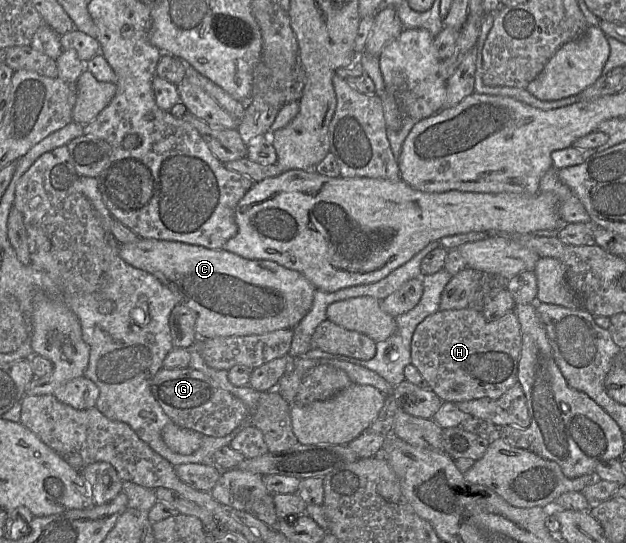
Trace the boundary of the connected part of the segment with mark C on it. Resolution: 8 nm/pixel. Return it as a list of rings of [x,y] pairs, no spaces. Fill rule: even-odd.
[[[142,239],[119,244],[118,255],[131,266],[154,275],[196,314],[199,338],[261,335],[278,329],[293,329],[309,311],[315,287],[299,272],[270,260],[249,260],[224,249],[208,249],[175,241]]]

